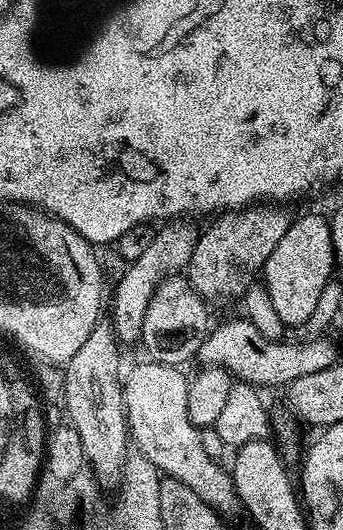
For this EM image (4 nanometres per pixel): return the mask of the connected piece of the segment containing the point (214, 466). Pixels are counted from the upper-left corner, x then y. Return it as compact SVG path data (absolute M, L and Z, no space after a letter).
M146 362L139 364L131 373L126 373L123 380L123 406L127 413L127 427L130 439L137 452L143 455L159 469L164 477L185 482L189 490L197 494L197 498L204 500L210 508L220 514L228 514L239 504L239 496L235 492L235 481L231 479L230 471L218 460L209 458L205 454L205 446L201 446L200 429L189 418L189 394L187 393L188 377L183 377L174 364L157 364Z

